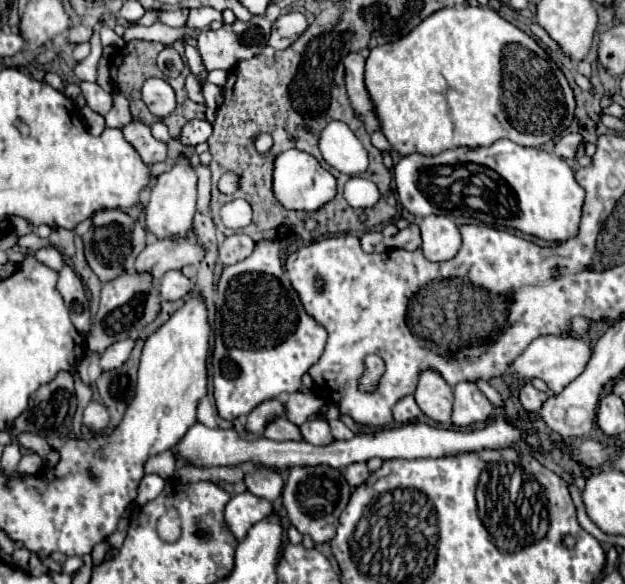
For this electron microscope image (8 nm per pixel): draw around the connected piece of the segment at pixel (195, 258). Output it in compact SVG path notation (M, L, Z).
M194 234L184 240L152 240L136 258L134 270L138 274L152 274L152 282L160 284L168 270L180 270L186 264L200 264L204 248L196 244Z

